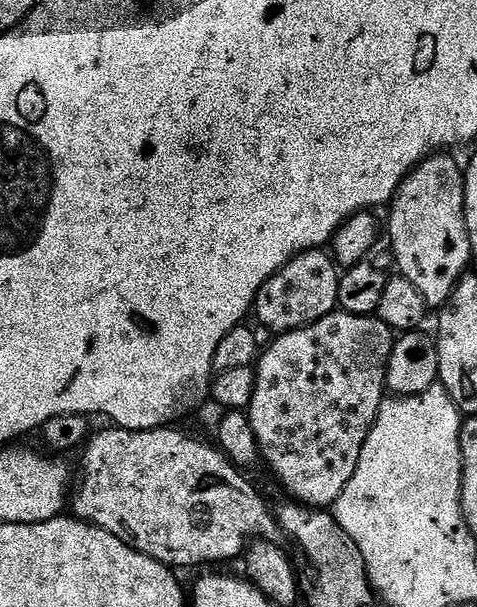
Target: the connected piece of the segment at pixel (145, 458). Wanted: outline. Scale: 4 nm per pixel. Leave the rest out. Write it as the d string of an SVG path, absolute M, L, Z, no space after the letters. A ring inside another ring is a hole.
M116 425L110 428L98 435L96 432L84 448L85 468L81 471L81 484L78 487L76 484L71 499L71 511L73 507L72 514L76 518L109 531L124 543L133 544L138 551L170 569L240 560L250 543L278 538L276 514L271 507L269 511L264 497L212 442L204 443L193 435L173 431L177 429L169 425L154 431L126 431Z

